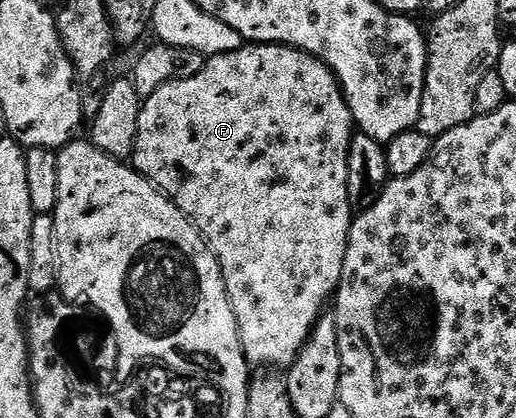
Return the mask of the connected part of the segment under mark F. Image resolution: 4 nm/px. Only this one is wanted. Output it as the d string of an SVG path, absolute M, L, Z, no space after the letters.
M245 43L237 51L207 57L201 71L197 71L193 79L165 83L165 87L153 91L153 95L146 97L140 104L133 168L146 181L150 181L160 193L164 193L189 218L219 261L229 295L229 303L237 319L244 357L251 367L268 365L271 368L268 370L283 371L292 365L299 352L302 351L304 343L311 338L316 323L323 316L329 302L339 289L353 220L353 210L349 199L347 156L355 128L356 124L351 117L349 103L345 99L343 88L339 86L333 70L324 61L319 61L313 55L302 53L301 50L288 45Z

